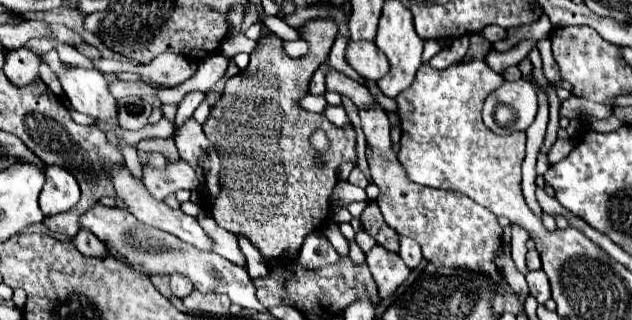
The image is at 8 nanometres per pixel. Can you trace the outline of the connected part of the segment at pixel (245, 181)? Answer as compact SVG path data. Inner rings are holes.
M331 19L311 21L303 29L303 39L309 43L309 53L301 59L291 59L283 51L283 41L275 35L271 35L267 41L259 41L257 49L251 53L249 67L227 81L225 93L221 95L219 103L211 107L211 115L203 125L207 139L211 141L213 149L217 149L221 159L221 191L217 197L207 201L207 209L219 227L235 235L247 235L263 255L279 257L285 251L295 255L301 249L303 239L327 223L331 217L331 193L337 185L337 167L345 161L357 159L355 131L351 125L347 129L339 129L327 121L325 115L317 115L301 107L301 99L307 95L307 85L313 77L313 71L327 61L335 37L337 25ZM315 129L325 131L331 141L331 149L323 155L323 165L313 163L313 151L309 149L307 141Z

